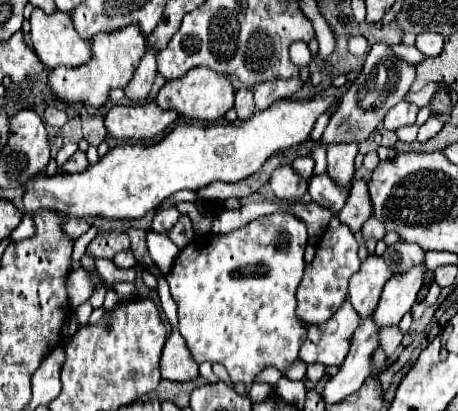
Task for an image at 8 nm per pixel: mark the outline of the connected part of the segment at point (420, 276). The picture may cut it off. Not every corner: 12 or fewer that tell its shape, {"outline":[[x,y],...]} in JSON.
{"outline":[[424,264],[386,282],[372,320],[398,326],[424,284]]}

